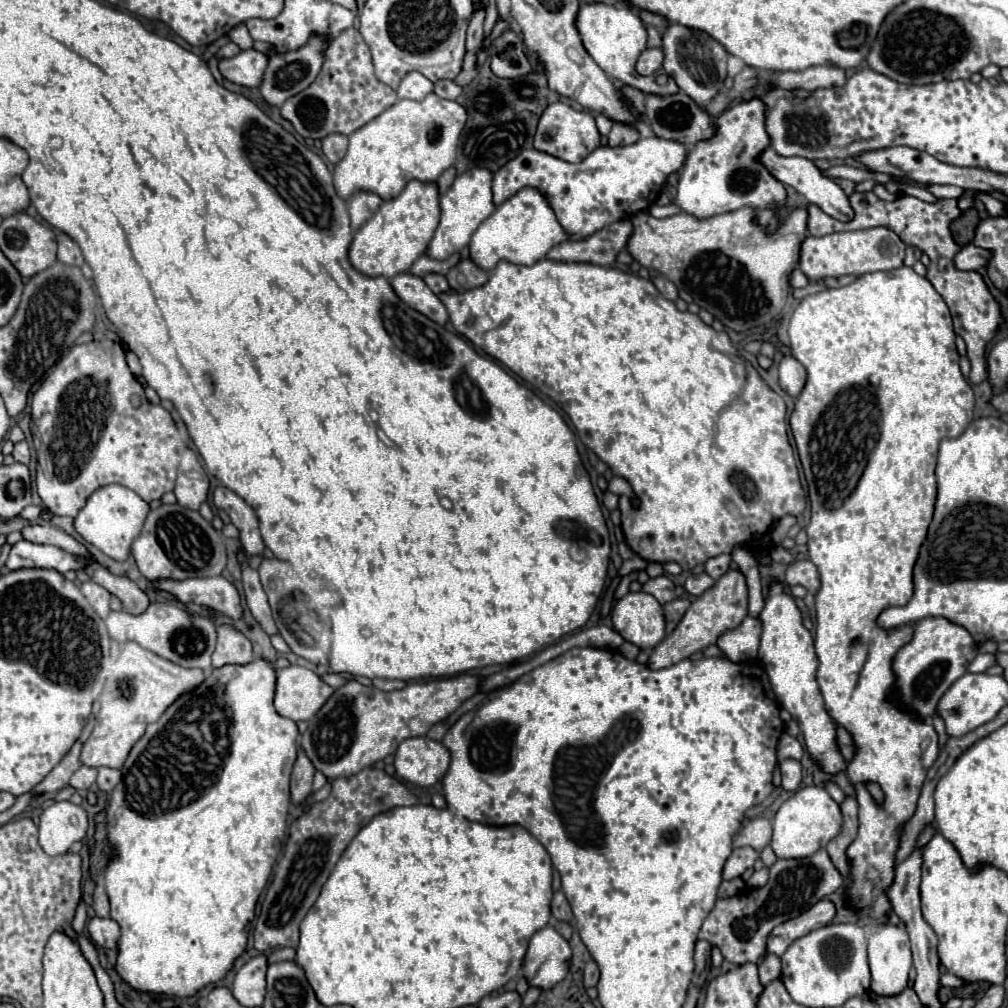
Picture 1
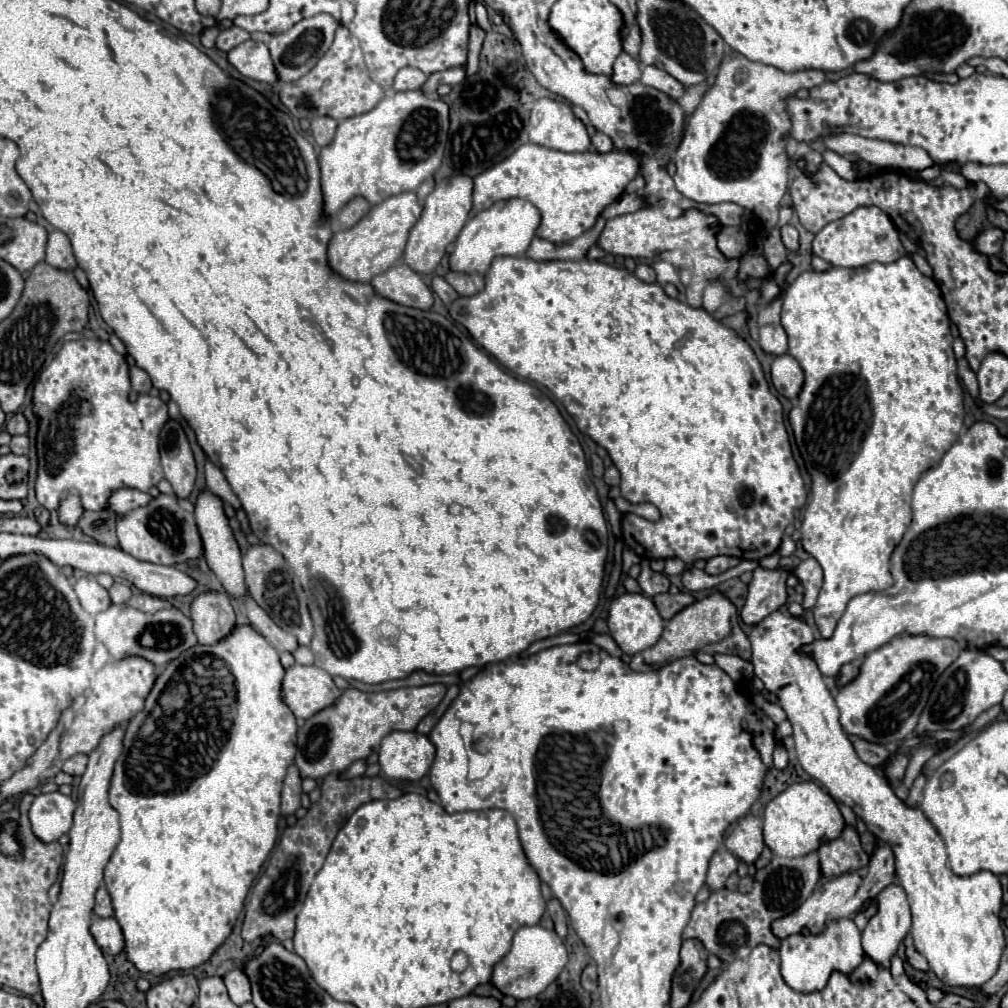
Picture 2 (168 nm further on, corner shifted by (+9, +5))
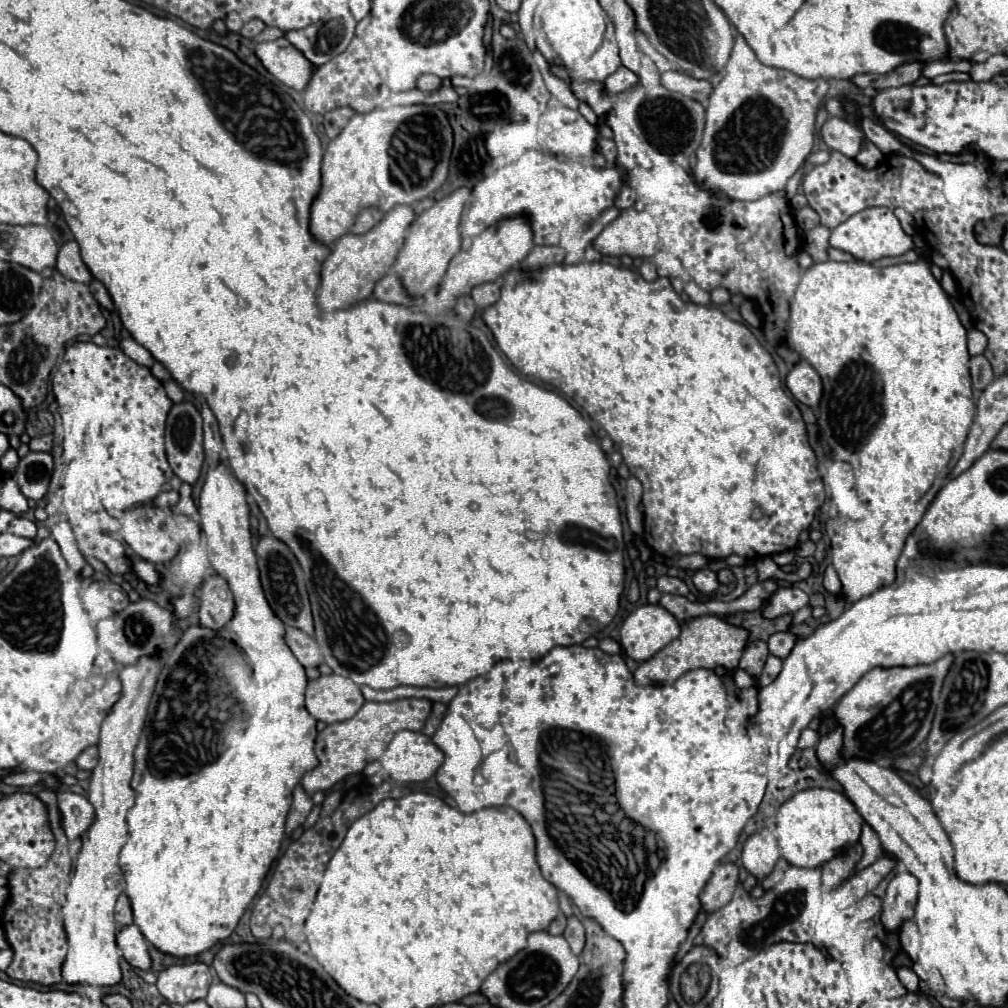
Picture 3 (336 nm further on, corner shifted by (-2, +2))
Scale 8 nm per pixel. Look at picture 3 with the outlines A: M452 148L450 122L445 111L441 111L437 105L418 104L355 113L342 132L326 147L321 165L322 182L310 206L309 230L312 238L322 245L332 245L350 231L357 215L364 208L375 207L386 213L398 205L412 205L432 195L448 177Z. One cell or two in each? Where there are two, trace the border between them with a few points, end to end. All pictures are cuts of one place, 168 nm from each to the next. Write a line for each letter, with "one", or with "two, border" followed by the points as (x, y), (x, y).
A: one

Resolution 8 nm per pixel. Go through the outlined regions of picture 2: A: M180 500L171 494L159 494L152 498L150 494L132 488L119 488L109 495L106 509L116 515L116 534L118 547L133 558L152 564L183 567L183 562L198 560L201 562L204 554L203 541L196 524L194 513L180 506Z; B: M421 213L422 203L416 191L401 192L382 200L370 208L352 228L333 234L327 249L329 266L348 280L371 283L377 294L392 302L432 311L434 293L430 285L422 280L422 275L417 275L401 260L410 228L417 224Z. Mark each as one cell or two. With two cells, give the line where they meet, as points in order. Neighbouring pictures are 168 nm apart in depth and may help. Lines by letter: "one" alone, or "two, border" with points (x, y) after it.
A: two, border (152, 499), (134, 508), (116, 517)
B: two, border (400, 260), (375, 275), (370, 280), (371, 282)

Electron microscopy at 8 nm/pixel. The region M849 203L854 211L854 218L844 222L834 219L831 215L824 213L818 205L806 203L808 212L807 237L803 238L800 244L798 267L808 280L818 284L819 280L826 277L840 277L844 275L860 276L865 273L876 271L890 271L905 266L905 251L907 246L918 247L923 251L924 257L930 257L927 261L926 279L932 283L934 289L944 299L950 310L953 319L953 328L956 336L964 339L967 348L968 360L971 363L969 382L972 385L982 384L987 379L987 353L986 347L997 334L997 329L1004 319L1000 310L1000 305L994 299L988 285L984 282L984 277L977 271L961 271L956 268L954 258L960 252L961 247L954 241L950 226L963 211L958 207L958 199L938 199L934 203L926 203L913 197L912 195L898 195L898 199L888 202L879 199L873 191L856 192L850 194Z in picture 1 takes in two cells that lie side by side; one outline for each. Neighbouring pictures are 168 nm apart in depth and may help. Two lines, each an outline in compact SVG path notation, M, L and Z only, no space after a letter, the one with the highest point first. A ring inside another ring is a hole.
M873 191L856 192L850 194L849 203L854 211L854 218L844 222L834 219L824 213L818 205L806 203L808 212L807 234L812 237L824 237L830 233L870 229L871 227L885 226L895 231L906 242L906 246L918 247L923 251L927 261L926 279L932 283L934 289L944 299L953 319L953 328L956 336L964 339L967 348L968 360L971 363L969 382L972 385L982 384L987 379L986 347L997 334L997 329L1004 319L1000 305L994 299L984 277L977 271L961 271L956 268L954 258L961 247L954 241L950 226L963 211L958 207L958 199L938 199L934 203L926 203L912 195L898 195L898 199L888 202L879 199Z
M885 226L830 233L824 237L812 237L807 234L800 244L798 267L808 280L818 284L819 280L826 277L860 276L898 269L905 266L906 249L906 242L902 241L894 230Z

